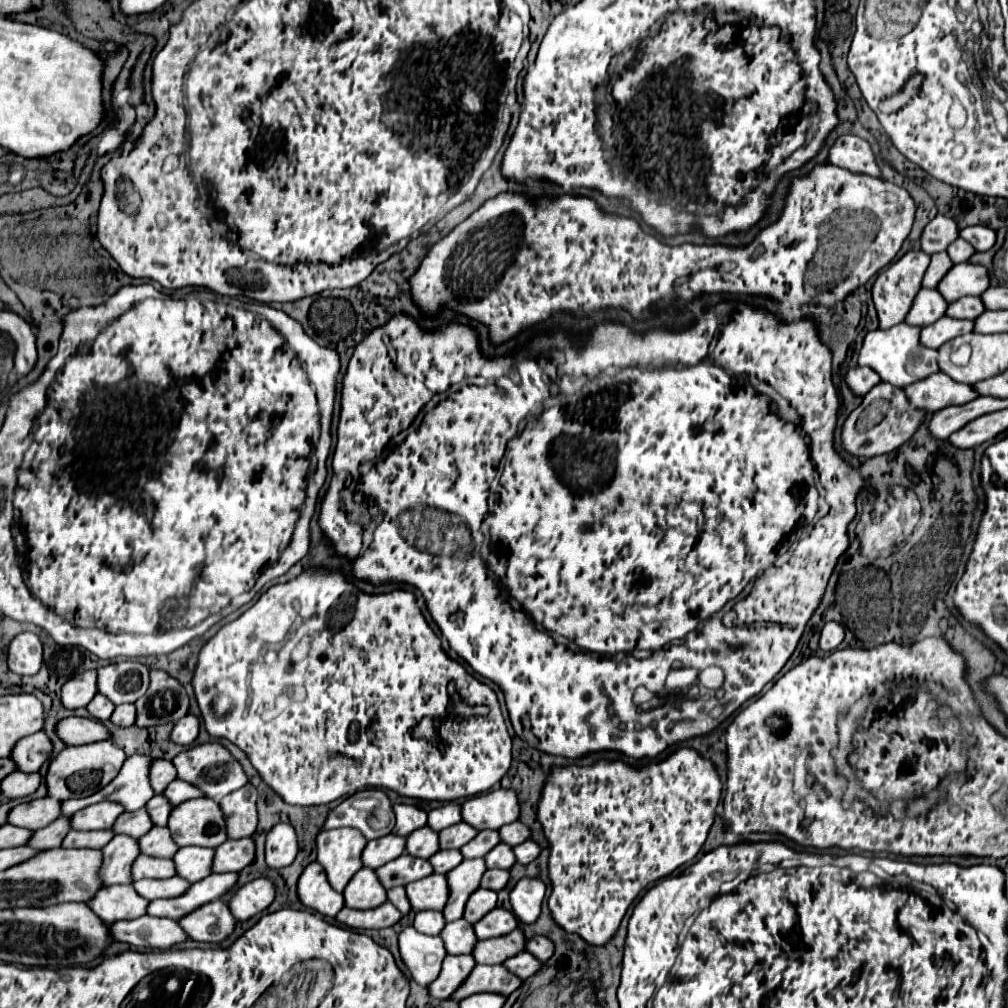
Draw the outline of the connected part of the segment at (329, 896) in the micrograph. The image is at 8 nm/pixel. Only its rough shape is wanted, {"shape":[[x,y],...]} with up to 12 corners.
{"shape":[[314,861],[298,879],[304,907],[340,911],[342,893],[332,891],[324,869]]}

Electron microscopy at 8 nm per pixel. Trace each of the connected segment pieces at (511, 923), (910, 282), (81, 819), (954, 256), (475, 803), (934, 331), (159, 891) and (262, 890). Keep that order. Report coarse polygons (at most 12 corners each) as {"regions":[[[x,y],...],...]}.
{"regions":[[[496,907],[476,925],[478,939],[508,935],[516,917]],[[908,251],[872,287],[880,329],[910,311],[930,255]],[[102,801],[70,817],[74,831],[110,829],[124,813],[118,803]],[[958,237],[948,251],[952,263],[964,263],[974,253],[970,243]],[[494,789],[462,803],[462,821],[500,829],[518,819],[512,789]],[[940,317],[922,327],[920,345],[942,343],[970,333],[972,321]],[[180,877],[134,881],[144,899],[168,899],[190,887]],[[260,877],[238,887],[228,907],[246,921],[274,901],[274,885]]]}

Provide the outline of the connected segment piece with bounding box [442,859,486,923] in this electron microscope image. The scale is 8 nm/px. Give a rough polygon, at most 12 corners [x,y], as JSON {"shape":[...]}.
{"shape":[[464,859],[446,873],[446,923],[462,917],[468,897],[480,887],[486,865]]}

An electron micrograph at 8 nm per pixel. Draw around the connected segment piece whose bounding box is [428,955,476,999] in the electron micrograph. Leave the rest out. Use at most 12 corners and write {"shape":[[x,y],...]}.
{"shape":[[446,955],[428,985],[434,999],[448,999],[474,967],[470,955]]}

